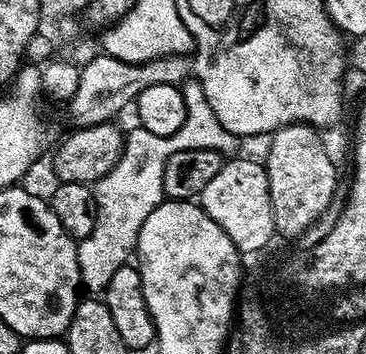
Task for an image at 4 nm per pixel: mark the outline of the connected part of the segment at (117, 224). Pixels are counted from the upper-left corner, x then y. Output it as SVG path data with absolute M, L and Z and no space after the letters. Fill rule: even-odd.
M188 81L183 84L182 90L184 100L186 101L186 119L182 125L182 129L178 129L178 133L174 133L170 137L158 137L144 127L139 125L133 126L133 131L131 132L129 130L125 134L124 148L118 157L118 161L94 185L96 193L96 220L94 221L94 229L88 234L87 239L79 240L76 245L80 281L85 292L103 293L106 285L110 285L110 277L114 277L117 269L125 266L133 258L136 250L136 242L138 241L138 233L142 229L146 217L150 217L150 213L154 213L154 209L156 208L158 202L158 184L163 177L163 167L166 165L168 158L173 157L174 153L194 149L208 149L221 153L232 153L228 151L234 150L236 143L238 143L237 136L229 133L218 121L218 117L214 117L214 109L210 109L210 101L206 101L206 93L202 93L202 85L197 83L197 81Z

